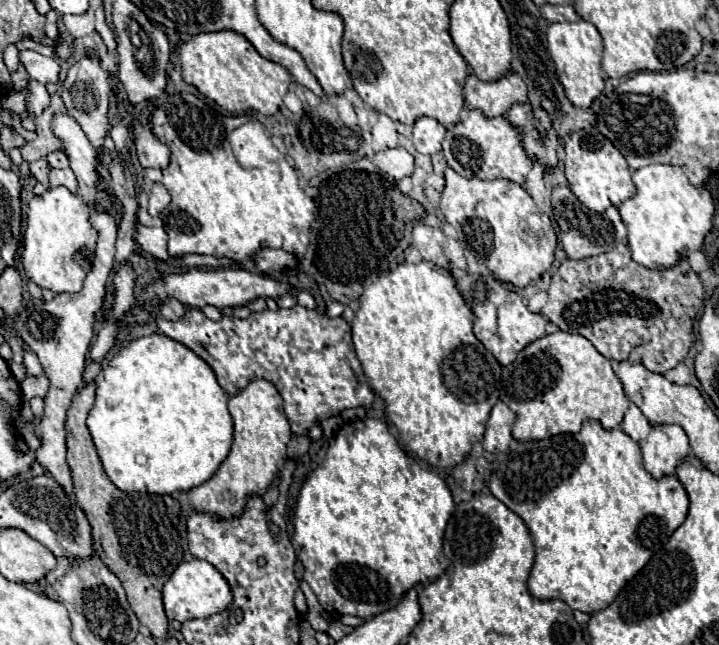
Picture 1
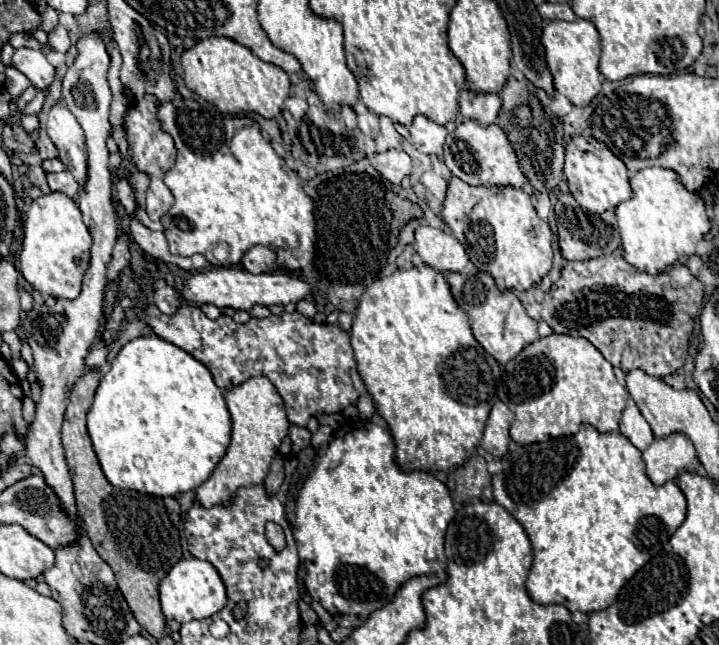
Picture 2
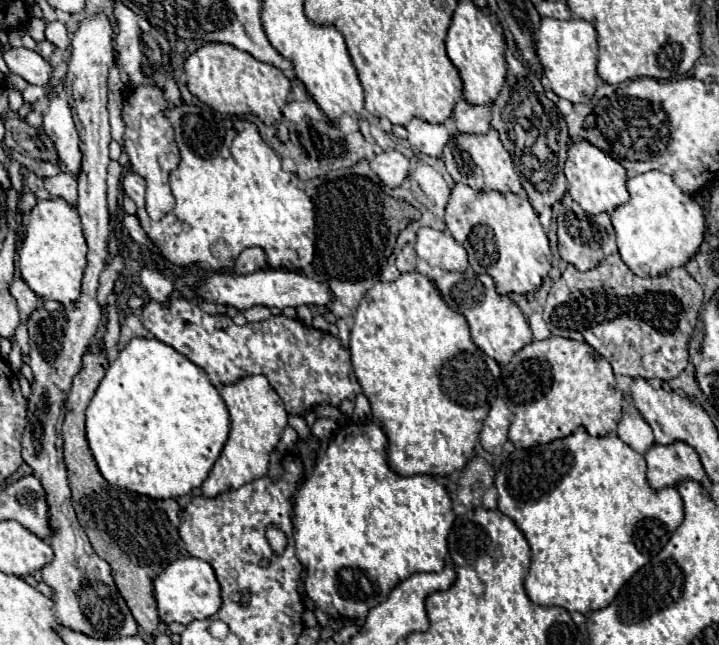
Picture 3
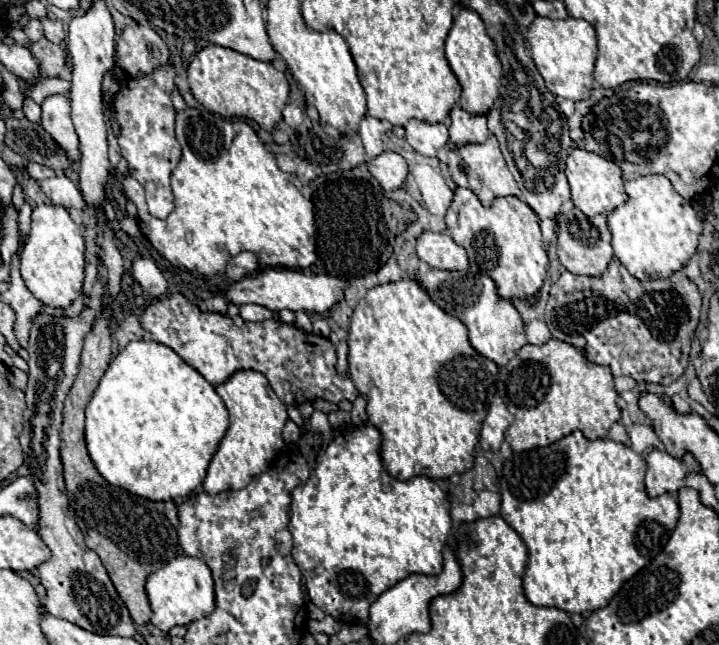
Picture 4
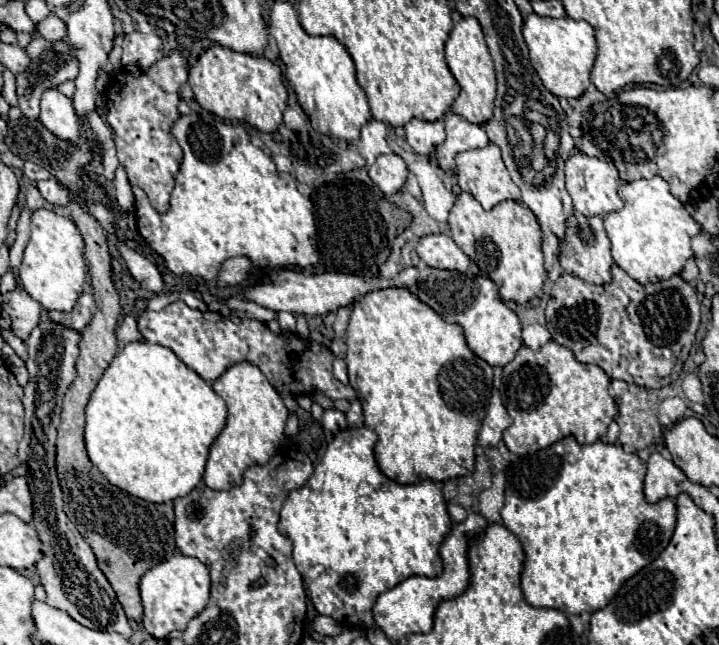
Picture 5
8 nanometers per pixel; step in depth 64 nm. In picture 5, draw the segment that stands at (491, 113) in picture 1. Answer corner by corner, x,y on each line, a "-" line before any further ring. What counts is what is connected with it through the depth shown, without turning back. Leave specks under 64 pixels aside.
448,112
444,116
444,128
446,128
446,140
432,150
430,162
442,168
448,176
454,176
456,174
454,158
460,152
484,148
488,144
488,136
482,124
468,124
454,112

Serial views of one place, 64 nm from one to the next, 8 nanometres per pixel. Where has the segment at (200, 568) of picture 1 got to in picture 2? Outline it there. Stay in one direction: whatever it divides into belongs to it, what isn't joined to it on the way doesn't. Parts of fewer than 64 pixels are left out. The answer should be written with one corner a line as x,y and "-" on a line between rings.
198,558
178,560
170,568
170,572
160,580
158,590
160,590
160,604
166,622
176,620
180,624
186,624
190,620
204,620
220,612
226,604
226,588
222,584
220,574
210,562

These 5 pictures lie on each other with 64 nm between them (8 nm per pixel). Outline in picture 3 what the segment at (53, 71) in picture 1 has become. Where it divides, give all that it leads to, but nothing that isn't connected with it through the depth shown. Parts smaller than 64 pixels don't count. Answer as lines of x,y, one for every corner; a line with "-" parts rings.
2,48
2,58
12,74
22,76
28,84
46,84
52,76
52,68
46,60
28,48

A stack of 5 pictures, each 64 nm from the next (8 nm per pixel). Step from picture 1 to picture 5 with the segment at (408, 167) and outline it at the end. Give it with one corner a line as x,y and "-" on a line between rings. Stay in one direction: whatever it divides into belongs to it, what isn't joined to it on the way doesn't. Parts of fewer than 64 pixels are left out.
384,154
378,156
376,162
370,166
368,170
372,182
386,194
392,196
396,192
402,190
406,176
408,176
408,168
404,164
404,160
396,154

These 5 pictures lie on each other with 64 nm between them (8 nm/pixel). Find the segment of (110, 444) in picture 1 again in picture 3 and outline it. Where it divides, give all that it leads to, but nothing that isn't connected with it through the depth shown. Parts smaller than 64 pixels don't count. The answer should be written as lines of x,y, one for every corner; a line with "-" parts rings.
156,338
130,340
118,358
110,362
85,415
86,438
100,474
112,486
150,498
178,498
200,488
230,432
228,408
208,376
172,346

